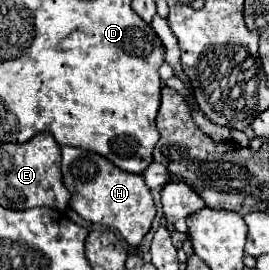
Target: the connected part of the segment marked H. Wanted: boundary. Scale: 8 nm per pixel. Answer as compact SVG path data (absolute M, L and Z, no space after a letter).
M71 146L61 148L61 156L63 184L71 192L69 206L87 222L113 228L127 240L127 244L137 246L141 238L149 232L151 222L155 218L155 202L143 182L143 176L119 170L107 158L95 152L85 152Z

